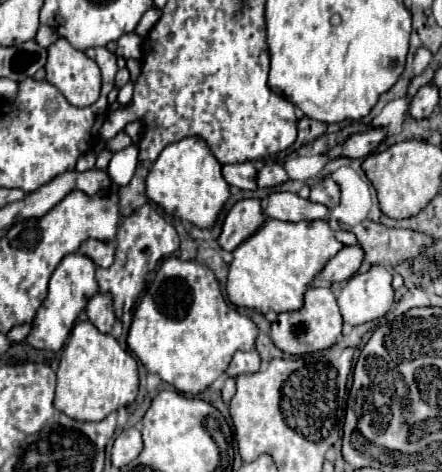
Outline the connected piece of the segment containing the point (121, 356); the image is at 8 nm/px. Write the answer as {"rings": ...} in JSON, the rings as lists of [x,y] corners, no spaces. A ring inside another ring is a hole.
{"rings":[[[79,321],[61,353],[55,407],[77,421],[101,421],[121,405],[129,405],[139,389],[137,361],[113,335],[101,333],[91,321]]]}

